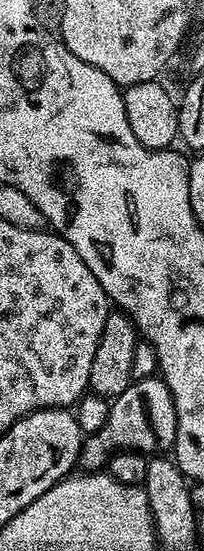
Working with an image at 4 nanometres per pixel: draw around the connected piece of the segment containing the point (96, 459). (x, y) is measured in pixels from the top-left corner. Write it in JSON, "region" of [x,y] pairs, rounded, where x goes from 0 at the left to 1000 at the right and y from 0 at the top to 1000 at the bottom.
{"region":[[[779,686],[657,688],[583,721],[534,733],[525,771],[461,789],[417,789],[397,806],[387,848],[417,858],[475,858],[529,849],[534,833],[603,819],[667,819],[716,829],[824,820],[868,797],[858,728],[819,699]]]}

